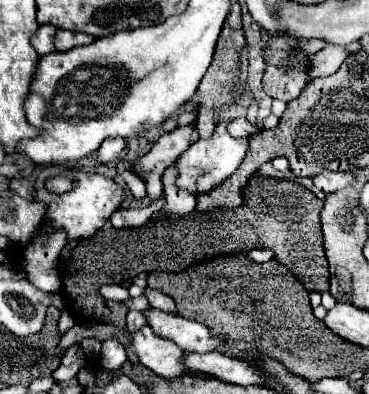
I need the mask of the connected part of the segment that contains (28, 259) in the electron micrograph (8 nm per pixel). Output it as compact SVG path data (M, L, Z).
M53 230L49 234L47 232L39 234L23 250L23 264L29 282L47 294L55 294L61 288L57 260L65 244L67 234L63 230Z

